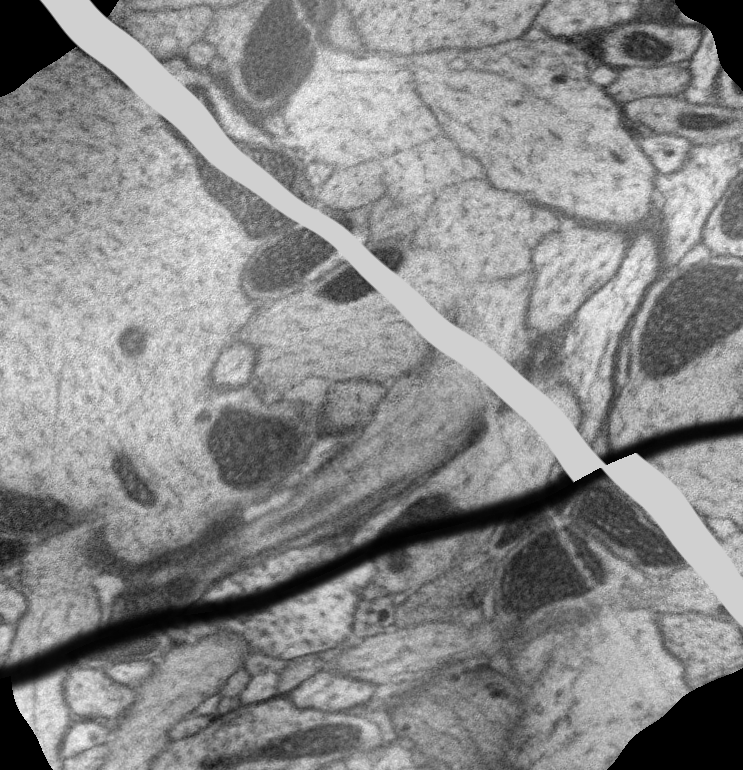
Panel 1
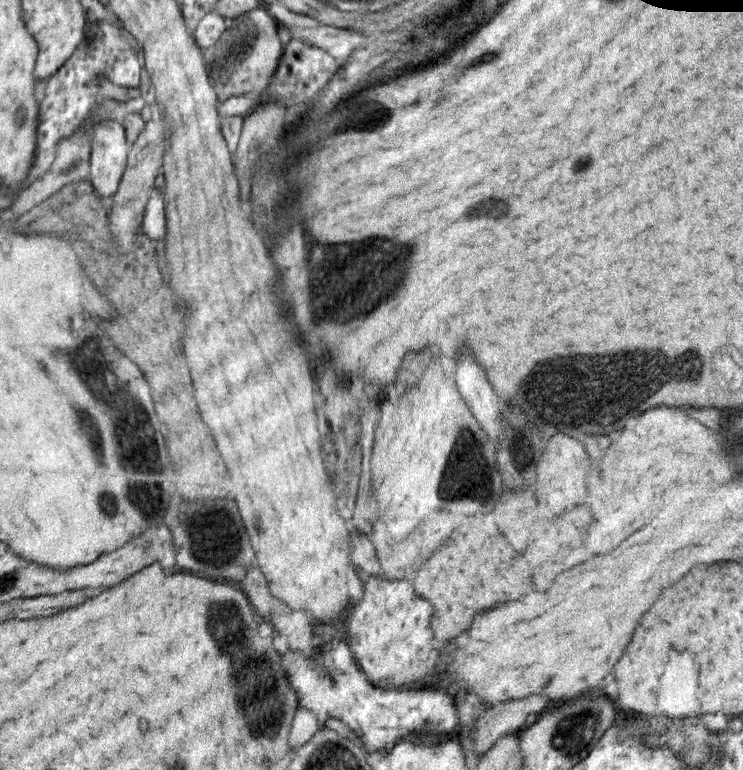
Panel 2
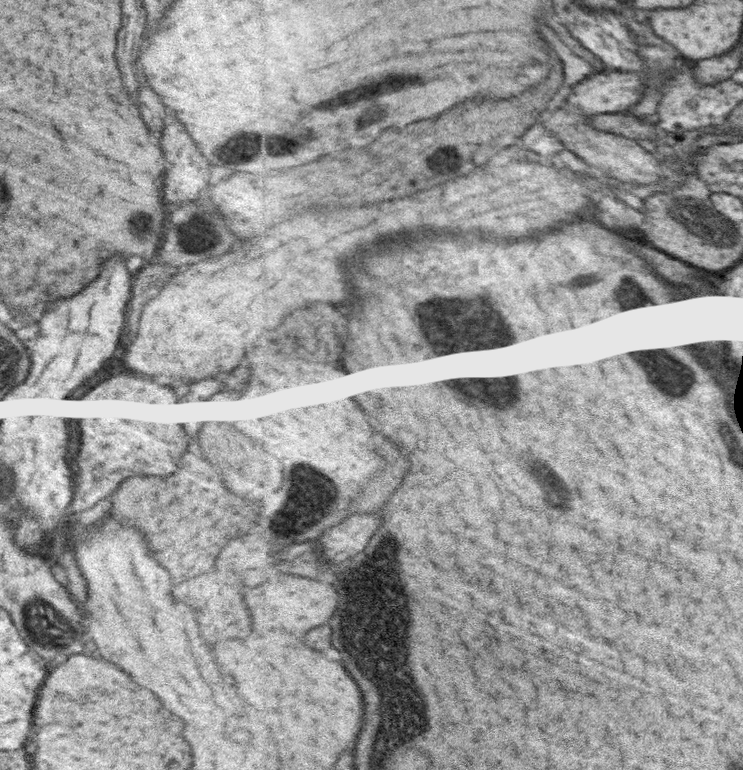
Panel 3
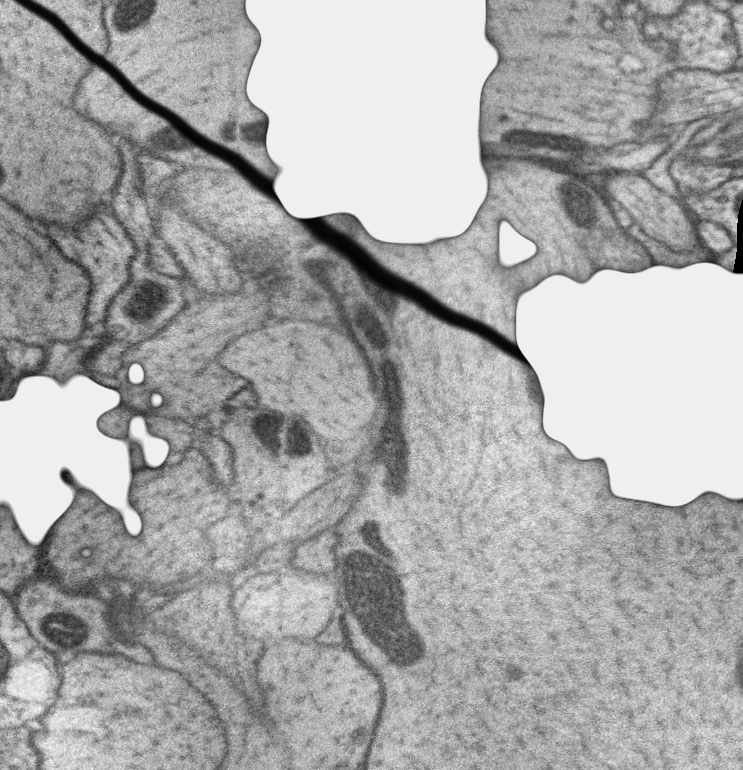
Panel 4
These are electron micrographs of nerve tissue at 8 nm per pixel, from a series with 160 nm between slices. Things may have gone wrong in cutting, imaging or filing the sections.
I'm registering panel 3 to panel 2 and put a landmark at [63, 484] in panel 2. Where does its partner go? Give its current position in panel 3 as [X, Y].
[250, 61]

